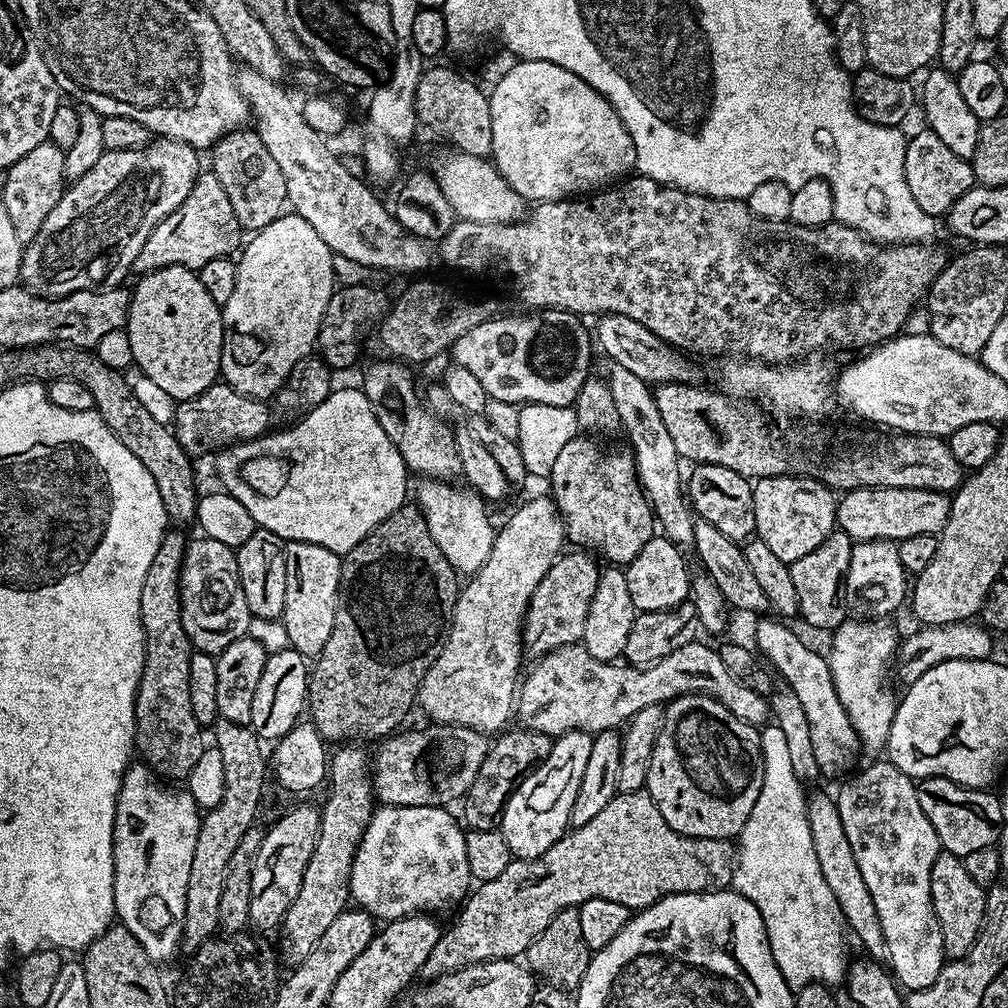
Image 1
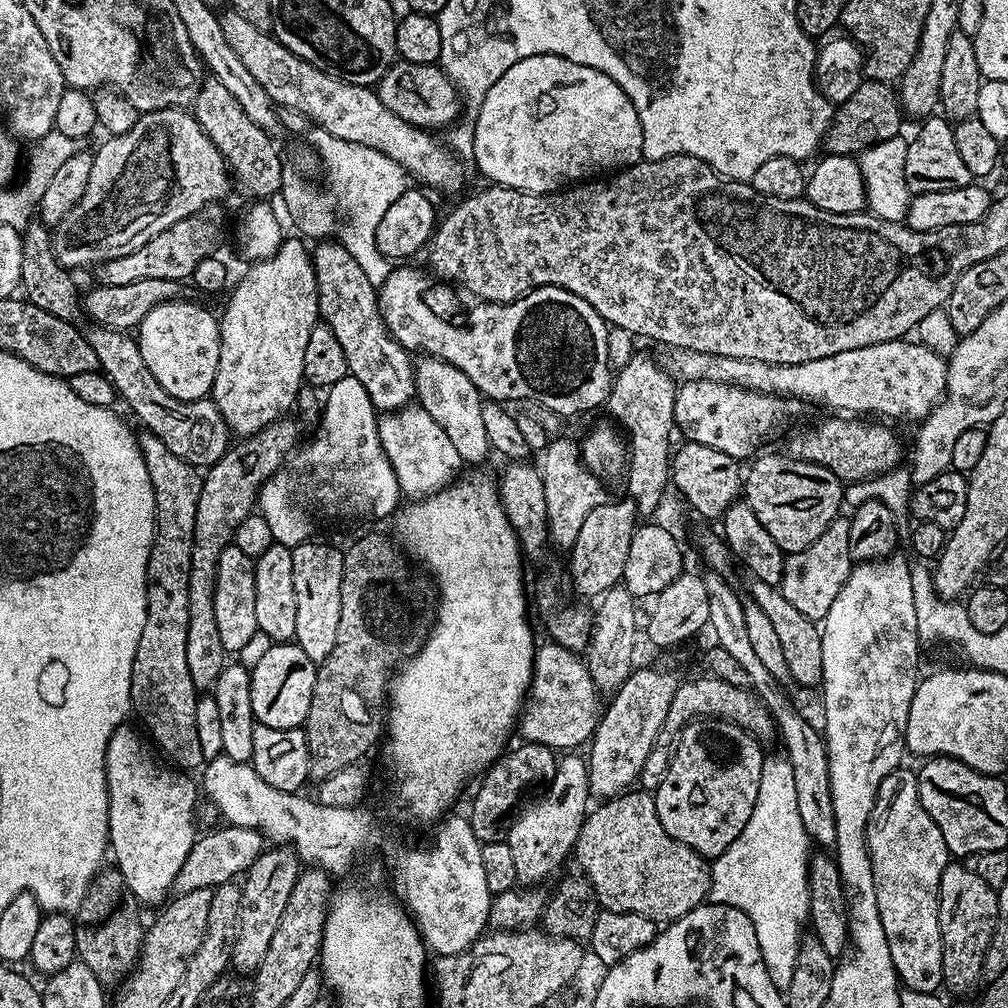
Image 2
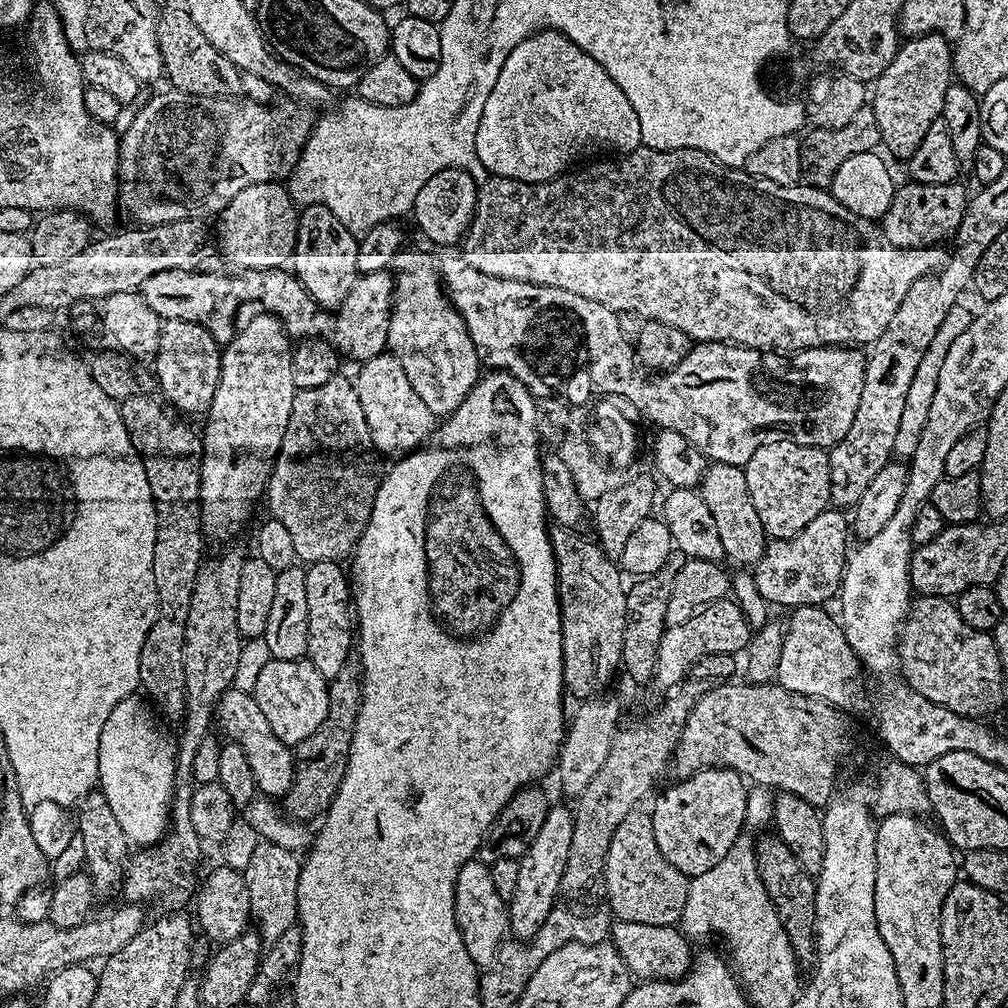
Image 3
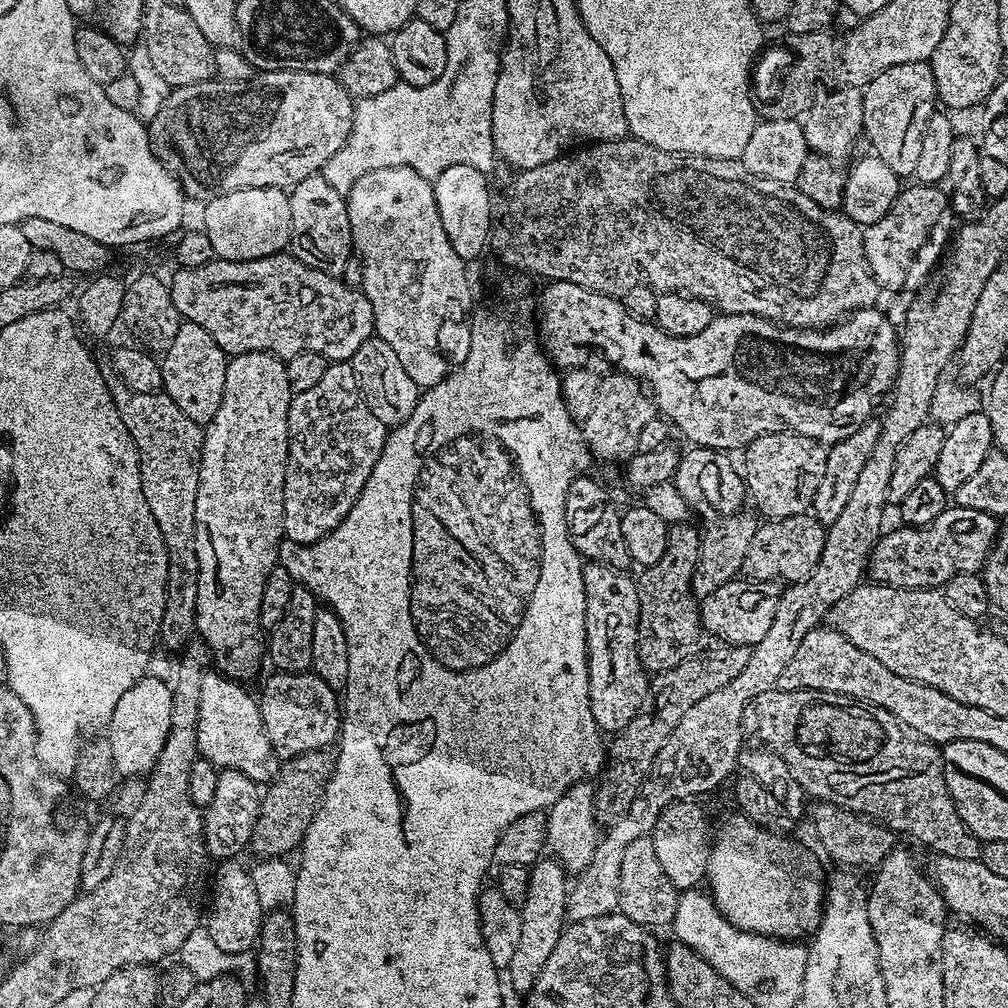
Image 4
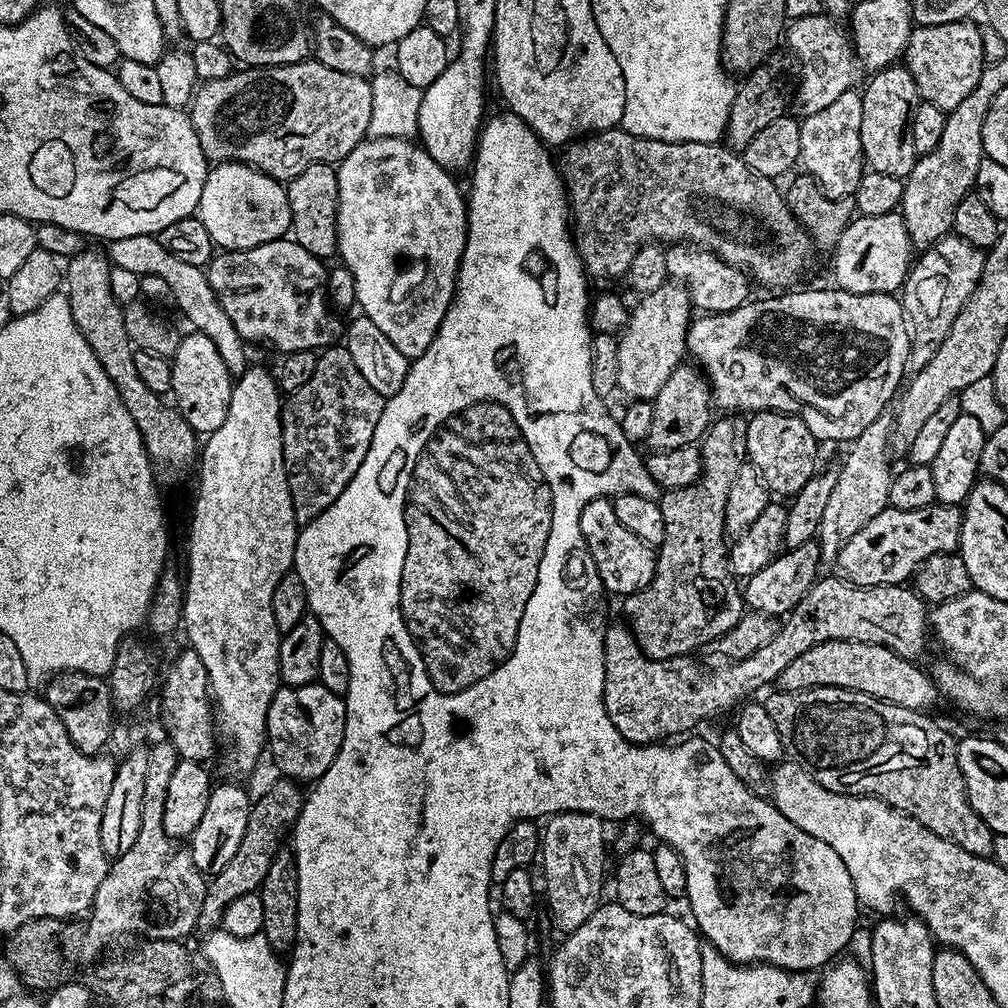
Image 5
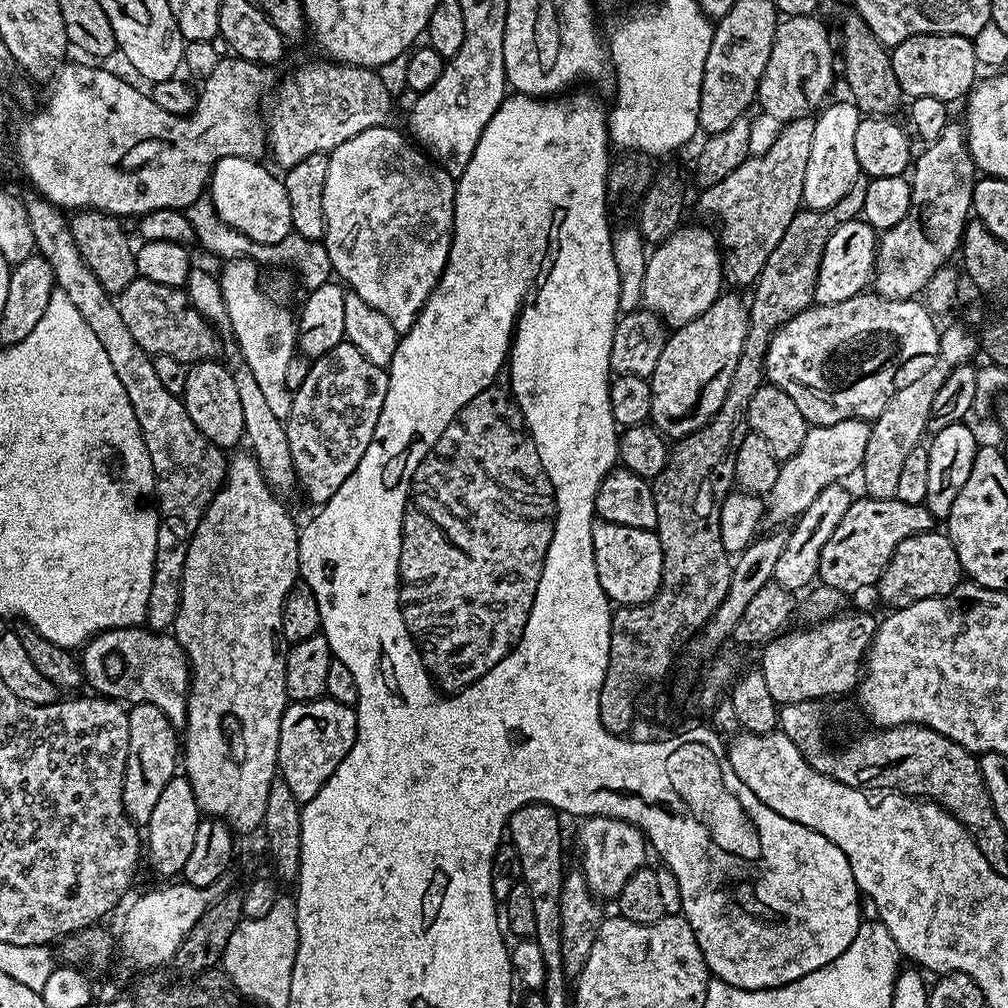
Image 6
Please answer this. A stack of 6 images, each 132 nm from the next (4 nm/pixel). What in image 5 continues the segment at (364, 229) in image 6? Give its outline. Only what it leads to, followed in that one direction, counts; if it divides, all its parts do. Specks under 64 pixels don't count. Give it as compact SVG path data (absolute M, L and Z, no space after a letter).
M377 136L361 140L358 146L354 146L354 150L350 150L350 154L346 154L344 160L339 161L336 177L338 178L336 246L339 259L353 275L356 287L356 304L359 311L368 316L370 322L374 322L374 326L378 326L378 330L382 330L382 334L386 334L386 338L390 338L390 342L394 342L394 347L403 356L409 358L420 356L426 350L426 346L430 346L446 310L452 305L452 297L456 294L456 275L460 269L460 259L464 253L466 234L468 233L468 205L465 193L462 188L460 192L459 186L456 185L457 177L442 166L438 166L438 162L434 162L434 158L430 158L430 154L426 154L423 146L411 139L399 136Z

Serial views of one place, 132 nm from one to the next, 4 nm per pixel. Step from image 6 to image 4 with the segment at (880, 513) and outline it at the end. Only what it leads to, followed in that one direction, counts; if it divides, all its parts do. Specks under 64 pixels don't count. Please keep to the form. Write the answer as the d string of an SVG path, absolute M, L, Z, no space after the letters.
M950 506L921 528L896 526L893 532L885 531L872 547L872 553L868 558L867 571L871 579L877 584L889 584L895 588L935 588L939 589L954 574L966 574L967 572L979 573L988 561L988 554L992 549L992 543L996 541L998 531L997 517L986 514L982 510L970 510Z

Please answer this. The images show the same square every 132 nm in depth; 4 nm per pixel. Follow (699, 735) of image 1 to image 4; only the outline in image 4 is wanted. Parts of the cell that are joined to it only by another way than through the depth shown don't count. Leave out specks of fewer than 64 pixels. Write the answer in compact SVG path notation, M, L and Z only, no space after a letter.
M695 799L677 800L658 818L651 834L654 851L666 878L676 888L677 893L695 888L708 875L708 853L710 851L710 828L708 832L708 812Z

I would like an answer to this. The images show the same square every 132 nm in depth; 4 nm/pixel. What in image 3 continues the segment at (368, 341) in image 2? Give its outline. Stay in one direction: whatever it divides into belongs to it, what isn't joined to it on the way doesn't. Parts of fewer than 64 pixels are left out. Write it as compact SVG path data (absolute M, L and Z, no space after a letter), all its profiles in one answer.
M303 205L296 221L296 251L292 254L290 268L316 304L325 309L339 308L361 275L357 233L351 232L347 224L338 222L334 210L326 205Z

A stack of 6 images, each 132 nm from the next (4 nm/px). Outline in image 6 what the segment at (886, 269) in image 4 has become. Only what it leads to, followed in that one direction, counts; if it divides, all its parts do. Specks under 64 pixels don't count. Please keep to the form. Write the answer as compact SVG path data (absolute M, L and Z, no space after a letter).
M863 218L842 222L842 226L838 226L834 234L830 234L826 248L822 250L816 279L815 303L846 302L850 298L861 295L867 289L864 287L867 284L869 287L873 283L877 247L878 233Z

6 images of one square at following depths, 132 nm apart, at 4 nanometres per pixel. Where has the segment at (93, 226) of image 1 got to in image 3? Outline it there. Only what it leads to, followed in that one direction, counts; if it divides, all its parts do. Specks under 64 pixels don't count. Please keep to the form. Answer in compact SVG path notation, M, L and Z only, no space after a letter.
M167 91L158 93L144 105L140 104L130 130L120 136L118 204L140 226L174 222L178 218L199 220L208 216L218 217L234 194L242 194L246 186L276 182L287 177L299 162L314 127L314 116L308 113L311 111L287 98L259 104L234 96L195 96Z

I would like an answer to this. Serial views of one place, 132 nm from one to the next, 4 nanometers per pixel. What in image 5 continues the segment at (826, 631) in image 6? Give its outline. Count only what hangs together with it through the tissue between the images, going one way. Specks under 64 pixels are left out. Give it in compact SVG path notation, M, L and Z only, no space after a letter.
M831 640L822 642L818 646L810 646L806 654L794 658L786 670L782 670L778 684L785 692L801 692L807 688L845 688L862 694L870 694L879 700L889 700L891 704L906 706L917 710L931 709L931 704L938 700L938 689L933 677L928 676L919 668L919 663L902 658L894 650L881 644L858 642L857 640Z

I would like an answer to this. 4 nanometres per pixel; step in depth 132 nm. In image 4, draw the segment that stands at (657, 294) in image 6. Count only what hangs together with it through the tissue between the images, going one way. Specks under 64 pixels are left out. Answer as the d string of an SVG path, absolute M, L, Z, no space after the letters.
M612 370L608 377L605 375L601 379L590 416L582 422L584 440L597 457L605 456L608 460L627 462L638 451L636 444L628 442L633 440L637 443L642 426L646 426L646 422L652 419L654 419L654 401L646 391L645 385L626 372Z

